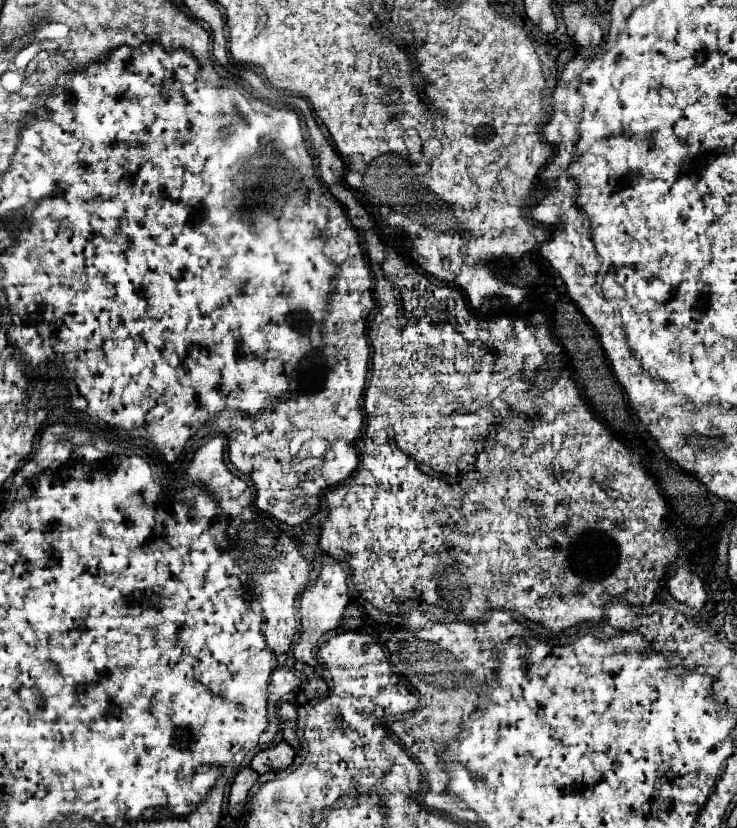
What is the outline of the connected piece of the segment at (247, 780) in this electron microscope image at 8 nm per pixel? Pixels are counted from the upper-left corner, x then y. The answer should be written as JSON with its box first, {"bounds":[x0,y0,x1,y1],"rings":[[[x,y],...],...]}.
{"bounds":[229,767,259,805],"rings":[[[245,767],[237,773],[233,785],[231,785],[231,795],[229,795],[229,803],[231,805],[245,805],[245,797],[249,793],[249,789],[255,785],[255,781],[259,779],[259,773],[253,771],[251,767]]]}

